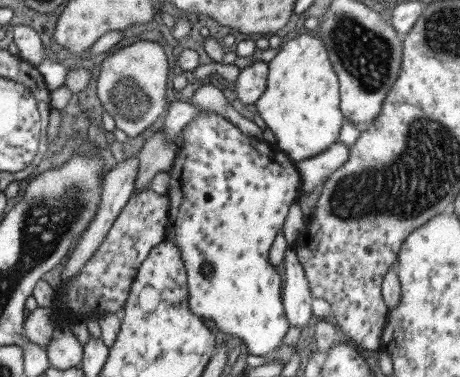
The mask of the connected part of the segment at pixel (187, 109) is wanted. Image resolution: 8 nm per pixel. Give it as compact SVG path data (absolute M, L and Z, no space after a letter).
M172 102L168 114L164 118L164 123L160 131L166 135L166 141L172 141L176 143L175 139L178 137L179 132L182 132L182 128L192 122L194 118L198 118L200 114L215 114L212 109L203 109L191 102Z

